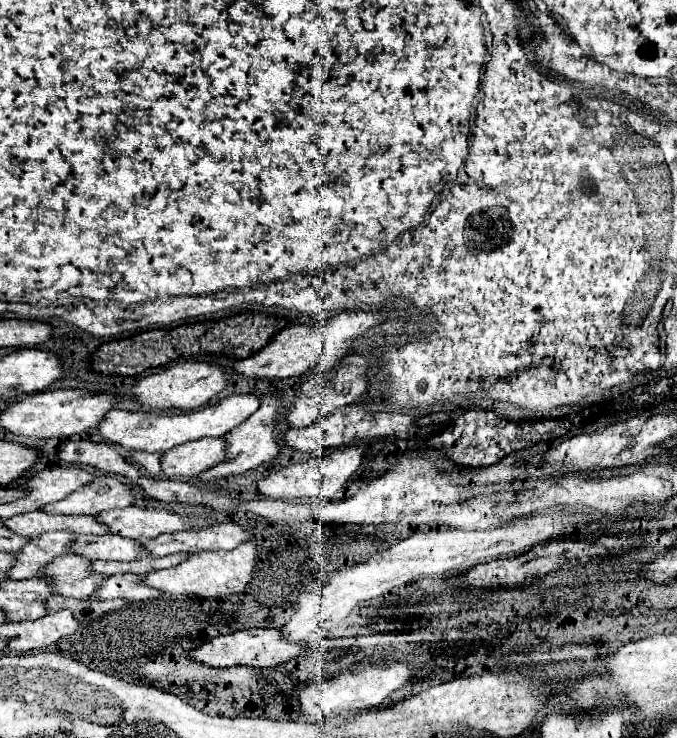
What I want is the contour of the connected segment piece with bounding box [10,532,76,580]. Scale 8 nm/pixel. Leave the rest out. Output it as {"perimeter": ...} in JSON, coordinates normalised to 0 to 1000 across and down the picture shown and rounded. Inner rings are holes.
{"perimeter":[[[68,721],[50,729],[38,743],[30,745],[24,767],[15,775],[15,783],[35,786],[59,780],[59,775],[86,753],[100,748],[100,740],[112,732],[106,721]]]}

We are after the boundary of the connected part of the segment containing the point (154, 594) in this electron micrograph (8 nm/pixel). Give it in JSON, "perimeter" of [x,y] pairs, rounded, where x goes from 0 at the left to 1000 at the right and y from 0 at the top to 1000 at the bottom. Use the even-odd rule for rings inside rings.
{"perimeter":[[[174,778],[174,780],[162,780],[160,786],[154,786],[154,791],[139,802],[139,808],[151,810],[151,813],[186,810],[186,813],[204,816],[204,813],[242,810],[245,805],[213,791],[210,780],[204,780],[204,778]]]}

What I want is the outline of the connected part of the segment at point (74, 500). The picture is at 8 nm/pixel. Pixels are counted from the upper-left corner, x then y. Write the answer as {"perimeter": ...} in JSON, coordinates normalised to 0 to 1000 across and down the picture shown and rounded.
{"perimeter":[[[162,645],[142,648],[130,661],[106,667],[97,678],[83,683],[71,683],[62,688],[74,696],[148,696],[154,691],[189,688],[201,683],[201,672],[195,669],[195,659],[174,653]]]}

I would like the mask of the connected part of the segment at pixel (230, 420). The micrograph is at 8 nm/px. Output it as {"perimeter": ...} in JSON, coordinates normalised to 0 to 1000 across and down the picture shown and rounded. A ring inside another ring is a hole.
{"perimeter":[[[343,534],[337,539],[322,542],[313,550],[301,550],[281,558],[192,558],[192,556],[165,556],[148,575],[145,588],[157,599],[171,599],[189,610],[216,610],[216,612],[245,612],[257,604],[266,604],[281,596],[304,593],[304,591],[331,591],[343,580],[355,577],[366,569],[378,553],[384,550],[381,534]]]}

